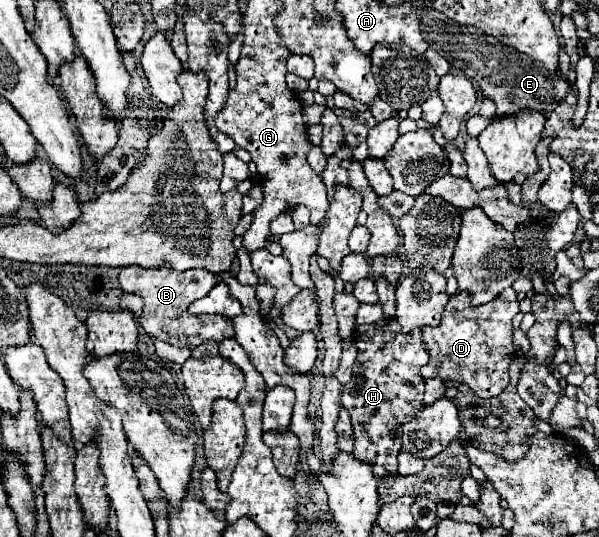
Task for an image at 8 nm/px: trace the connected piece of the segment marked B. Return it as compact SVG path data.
M126 266L120 272L120 288L130 294L138 294L144 300L144 314L138 318L148 336L168 342L176 348L194 348L206 340L224 340L234 338L234 328L228 326L230 320L226 316L192 316L188 314L190 302L200 296L206 296L216 284L218 278L202 268L192 268L184 272L176 272L170 266L160 268L140 268Z

